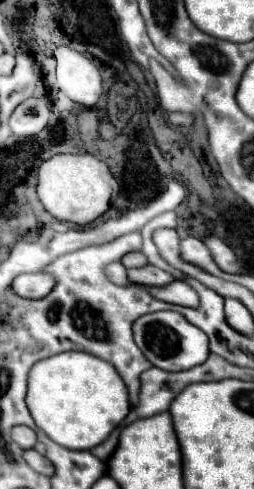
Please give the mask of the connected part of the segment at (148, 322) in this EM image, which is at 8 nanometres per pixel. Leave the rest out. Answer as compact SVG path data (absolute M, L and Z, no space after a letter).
M153 312L137 318L133 324L133 340L141 348L145 358L165 372L189 370L197 364L203 364L205 356L209 356L207 336L199 328L189 324L179 312Z

